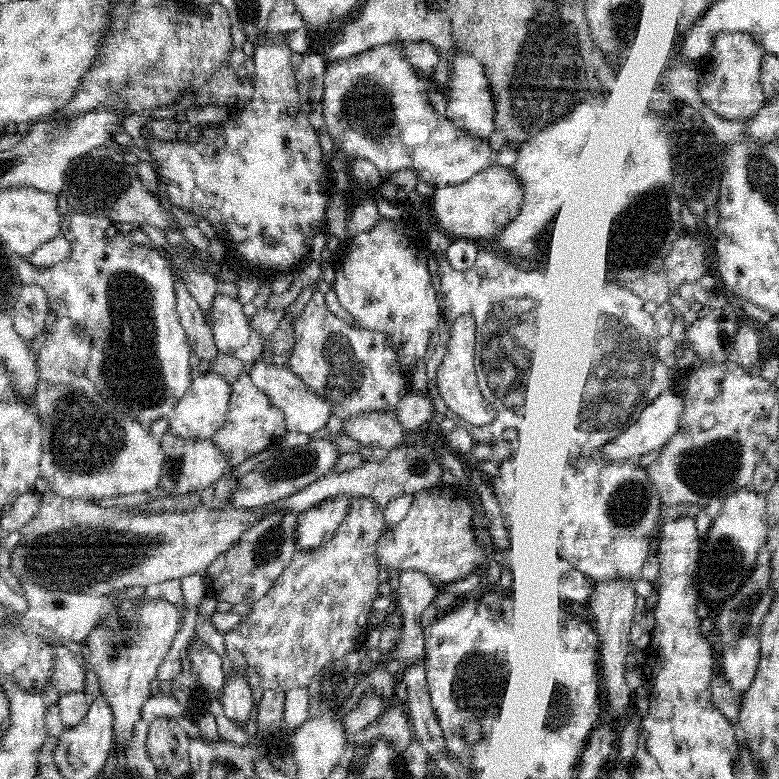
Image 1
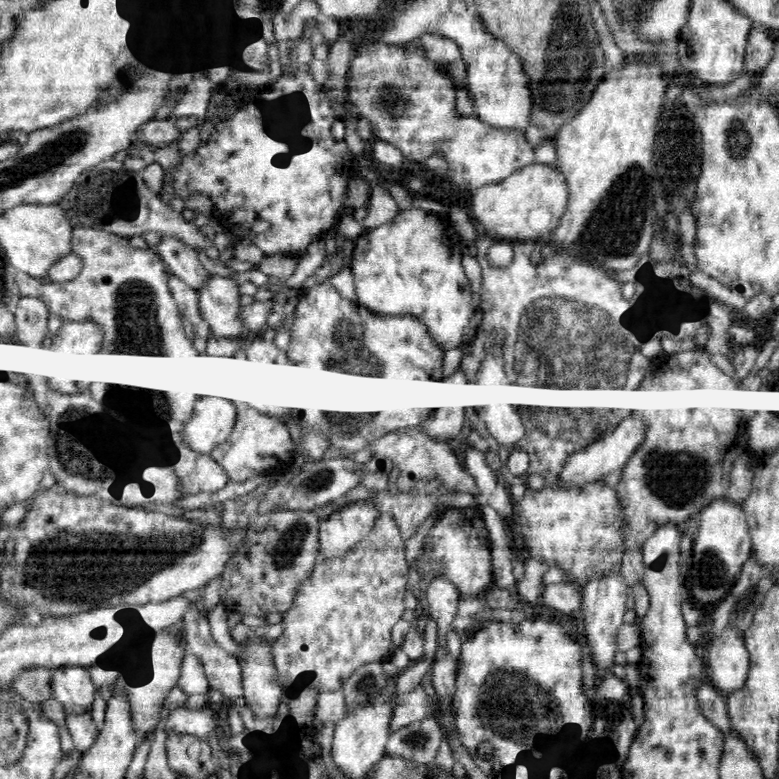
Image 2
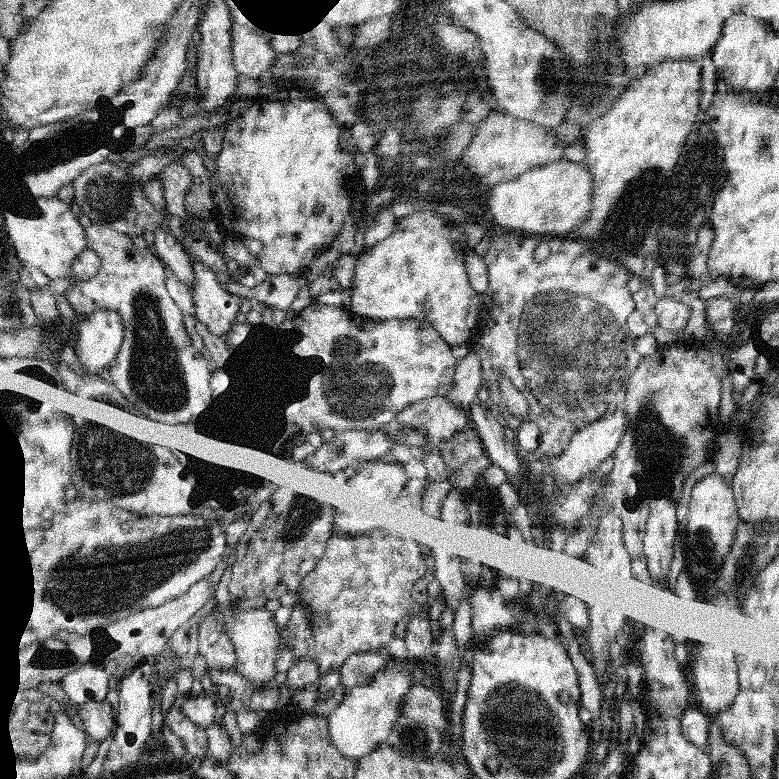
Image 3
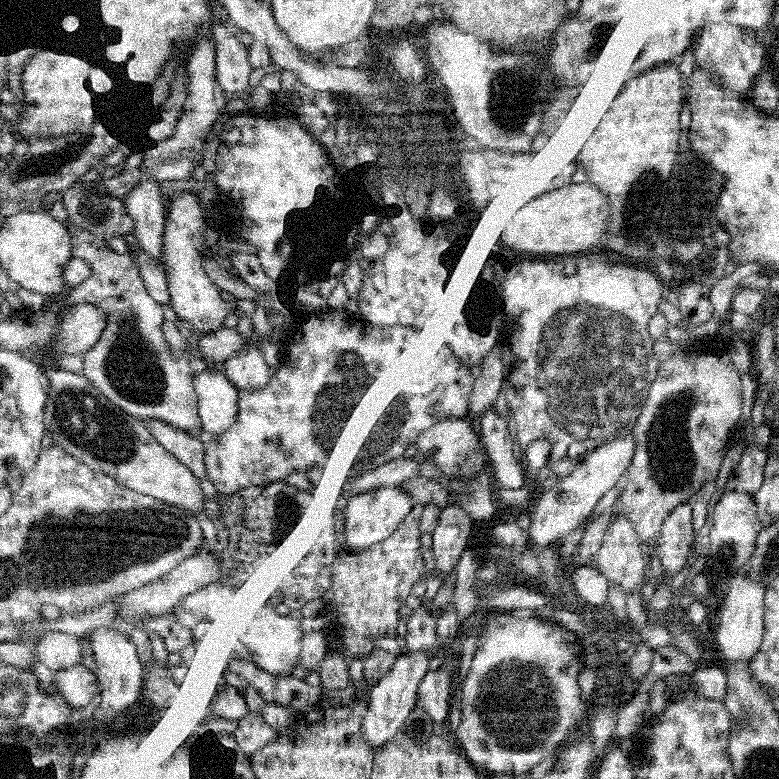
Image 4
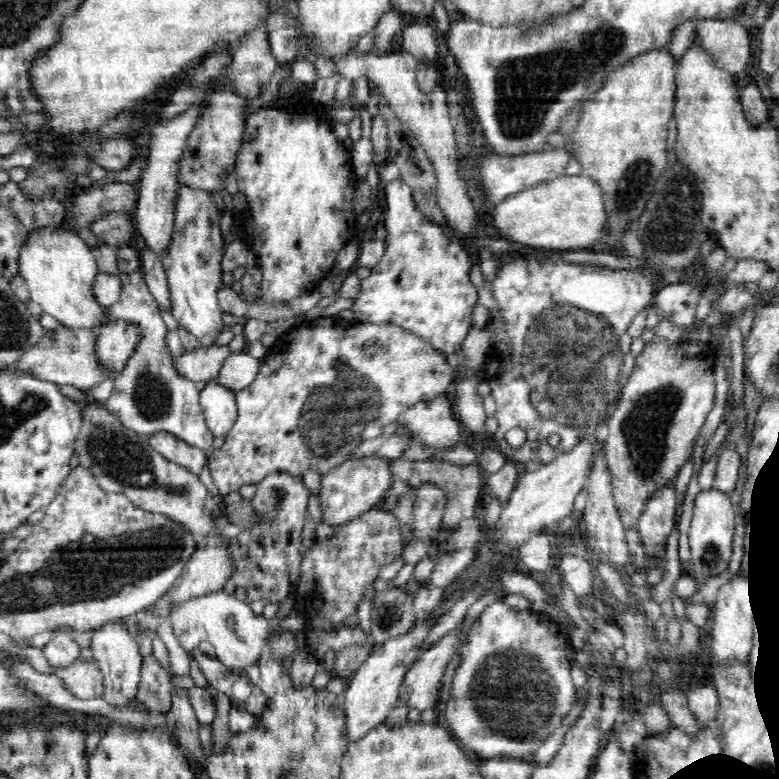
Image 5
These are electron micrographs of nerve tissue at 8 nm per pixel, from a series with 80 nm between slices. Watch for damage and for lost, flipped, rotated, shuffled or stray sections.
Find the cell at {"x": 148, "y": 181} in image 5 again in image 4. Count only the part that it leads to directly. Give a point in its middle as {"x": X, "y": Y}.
{"x": 145, "y": 205}

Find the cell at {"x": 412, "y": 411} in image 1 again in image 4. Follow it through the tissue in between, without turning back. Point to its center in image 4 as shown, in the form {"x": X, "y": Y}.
{"x": 486, "y": 389}

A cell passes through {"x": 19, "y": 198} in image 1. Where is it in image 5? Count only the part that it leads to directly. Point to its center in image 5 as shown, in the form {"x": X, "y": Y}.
{"x": 59, "y": 267}

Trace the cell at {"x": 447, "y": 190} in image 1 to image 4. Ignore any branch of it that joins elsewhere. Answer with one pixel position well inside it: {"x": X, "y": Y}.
{"x": 569, "y": 219}

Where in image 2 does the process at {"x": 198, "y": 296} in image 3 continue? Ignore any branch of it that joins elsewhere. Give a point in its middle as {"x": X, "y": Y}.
{"x": 219, "y": 301}

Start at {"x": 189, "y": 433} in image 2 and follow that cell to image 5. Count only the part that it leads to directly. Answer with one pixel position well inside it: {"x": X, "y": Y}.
{"x": 220, "y": 408}

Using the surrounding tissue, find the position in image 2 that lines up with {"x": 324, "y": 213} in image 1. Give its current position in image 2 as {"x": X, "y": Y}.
{"x": 339, "y": 199}

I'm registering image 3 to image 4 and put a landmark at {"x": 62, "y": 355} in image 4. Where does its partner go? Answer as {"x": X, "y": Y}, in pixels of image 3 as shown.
{"x": 93, "y": 365}

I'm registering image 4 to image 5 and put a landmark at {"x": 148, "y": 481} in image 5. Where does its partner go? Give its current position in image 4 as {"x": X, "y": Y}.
{"x": 135, "y": 463}

